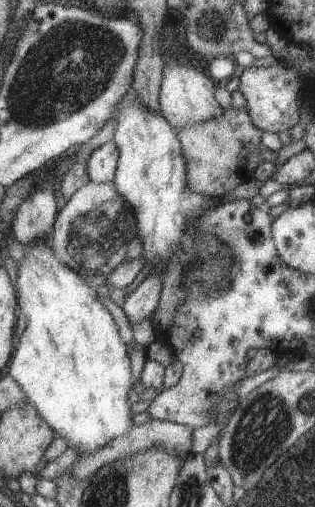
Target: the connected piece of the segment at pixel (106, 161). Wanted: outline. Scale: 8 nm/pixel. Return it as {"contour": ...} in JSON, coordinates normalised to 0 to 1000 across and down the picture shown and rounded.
{"contour":[[[352,276],[295,296],[273,321],[289,359],[359,359],[375,327],[375,290]]]}

